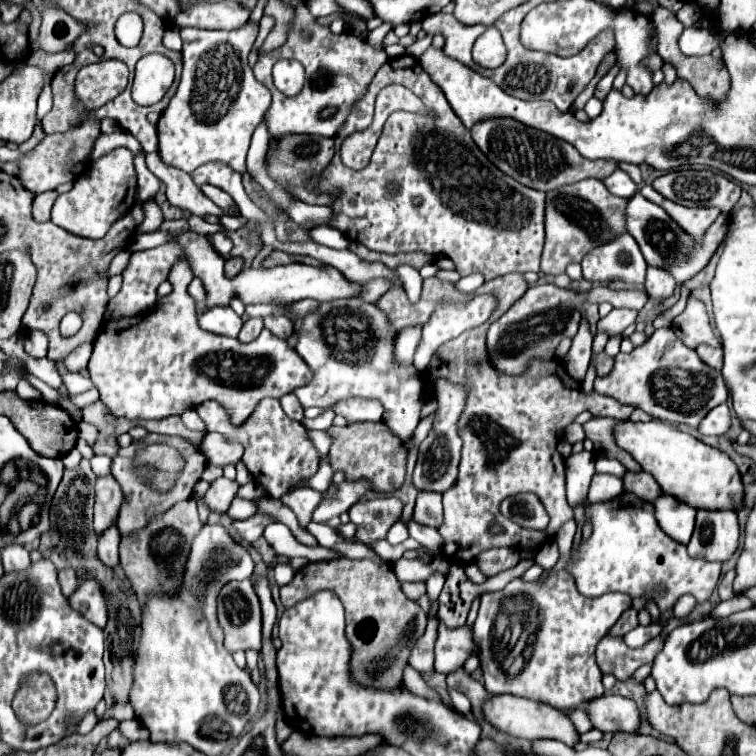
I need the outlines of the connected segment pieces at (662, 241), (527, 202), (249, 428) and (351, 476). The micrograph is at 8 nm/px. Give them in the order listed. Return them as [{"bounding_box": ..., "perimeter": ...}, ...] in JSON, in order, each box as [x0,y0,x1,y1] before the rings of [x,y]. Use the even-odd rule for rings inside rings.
[{"bounding_box":[624,192,728,284],"perimeter":[[[638,192],[634,194],[634,198],[630,198],[630,202],[626,206],[626,212],[624,212],[624,218],[626,218],[626,230],[638,242],[638,246],[640,246],[646,262],[652,264],[652,266],[666,266],[666,270],[670,270],[674,274],[674,278],[676,278],[678,284],[690,280],[694,274],[698,274],[708,264],[708,260],[716,252],[716,248],[722,244],[722,238],[726,234],[726,222],[728,222],[728,216],[720,214],[720,218],[706,232],[706,238],[704,238],[702,246],[698,246],[698,244],[690,242],[688,234],[682,234],[682,230],[666,214],[666,210],[662,210],[654,202],[646,200]]]},{"bounding_box":[316,54,546,280],"perimeter":[[[408,54],[398,56],[386,62],[376,72],[372,82],[368,84],[366,94],[352,104],[344,126],[334,136],[334,146],[336,146],[336,154],[332,162],[328,164],[328,168],[320,174],[316,192],[336,194],[336,200],[330,204],[332,218],[328,226],[340,230],[348,240],[360,242],[368,246],[370,250],[386,252],[386,254],[416,252],[416,250],[422,250],[434,256],[446,254],[462,276],[482,272],[486,280],[490,280],[508,272],[540,272],[546,194],[534,188],[526,188],[524,184],[506,176],[482,154],[482,150],[474,144],[470,130],[462,126],[454,110],[450,110],[450,104],[446,102],[446,96],[442,94],[442,88],[438,88],[432,82],[432,78],[426,74],[426,70],[422,70],[416,64],[414,56],[408,56]],[[388,82],[406,84],[406,88],[410,88],[424,102],[424,106],[436,114],[436,118],[412,114],[412,112],[390,114],[368,166],[362,170],[346,168],[340,160],[340,140],[352,134],[352,126],[366,124],[366,110],[372,110],[372,98],[376,98],[376,94],[380,92],[380,86]],[[388,182],[400,184],[398,198],[386,198]]]},{"bounding_box":[196,398,318,498],"perimeter":[[[274,398],[260,400],[254,412],[248,416],[248,420],[240,426],[232,424],[224,406],[218,404],[216,400],[202,402],[196,408],[196,412],[204,420],[208,432],[220,432],[226,438],[230,438],[230,442],[238,442],[244,446],[242,462],[246,464],[250,474],[256,478],[256,482],[260,482],[272,498],[280,498],[282,494],[294,490],[300,480],[314,476],[318,470],[318,452],[308,442],[306,428],[300,422],[290,420],[284,414],[280,402]]]},{"bounding_box":[328,422,406,493],"perimeter":[[[354,422],[344,428],[330,426],[328,434],[334,438],[328,460],[334,472],[342,472],[344,480],[364,480],[370,482],[374,492],[390,493],[399,489],[406,477],[406,448],[382,422]]]}]

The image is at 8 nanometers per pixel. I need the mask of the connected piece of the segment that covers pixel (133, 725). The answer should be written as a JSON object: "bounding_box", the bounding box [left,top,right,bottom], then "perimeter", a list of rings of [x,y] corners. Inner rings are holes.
{"bounding_box":[118,720,150,740],"perimeter":[[[138,720],[120,722],[118,730],[120,730],[120,734],[122,734],[124,738],[128,738],[128,740],[148,740],[148,738],[150,738],[148,730],[146,730]]]}

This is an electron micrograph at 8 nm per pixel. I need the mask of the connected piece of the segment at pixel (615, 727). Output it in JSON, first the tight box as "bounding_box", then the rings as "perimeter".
{"bounding_box":[586,694,640,732],"perimeter":[[[604,694],[586,702],[586,714],[594,728],[602,732],[636,732],[640,724],[638,706],[624,696]]]}

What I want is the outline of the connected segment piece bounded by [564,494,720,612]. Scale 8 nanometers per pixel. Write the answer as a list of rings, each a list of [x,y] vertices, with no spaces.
[[[624,494],[620,500],[590,504],[584,506],[584,510],[586,520],[592,522],[592,534],[588,540],[582,540],[578,548],[570,550],[570,558],[564,566],[566,572],[572,574],[580,594],[590,598],[606,592],[636,596],[664,584],[666,592],[658,596],[658,608],[662,612],[670,610],[684,594],[692,594],[698,602],[710,598],[720,578],[720,564],[690,558],[684,544],[666,538],[666,534],[658,530],[658,522],[654,522],[654,506],[650,502],[634,498],[634,494]]]

